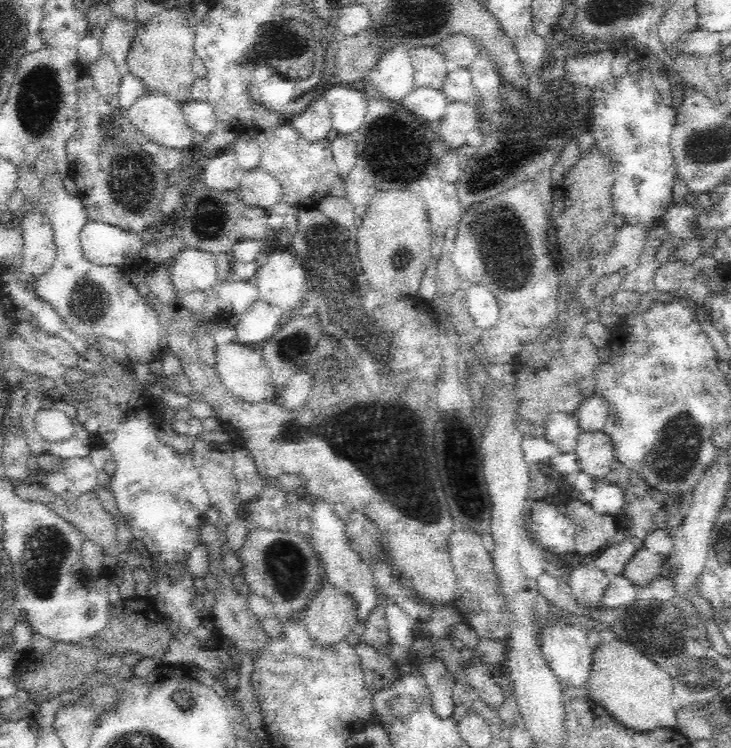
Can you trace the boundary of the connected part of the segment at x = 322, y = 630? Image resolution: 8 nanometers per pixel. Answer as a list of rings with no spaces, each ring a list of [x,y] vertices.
[[[325,580],[301,617],[310,636],[322,644],[338,644],[359,620],[352,595]]]

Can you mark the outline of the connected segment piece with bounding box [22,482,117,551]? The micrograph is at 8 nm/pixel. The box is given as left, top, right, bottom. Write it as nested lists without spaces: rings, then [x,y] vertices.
[[[26,482],[22,484],[26,488],[26,496],[29,500],[48,505],[48,508],[58,516],[84,533],[85,540],[94,541],[104,551],[116,544],[116,518],[104,509],[94,490],[82,494],[73,503],[68,503],[47,490],[43,483],[36,483],[33,486]]]

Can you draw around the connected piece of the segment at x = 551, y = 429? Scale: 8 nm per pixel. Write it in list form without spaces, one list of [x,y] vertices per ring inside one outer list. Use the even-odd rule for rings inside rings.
[[[550,413],[544,427],[548,442],[558,445],[562,452],[575,452],[576,440],[581,432],[576,413]]]

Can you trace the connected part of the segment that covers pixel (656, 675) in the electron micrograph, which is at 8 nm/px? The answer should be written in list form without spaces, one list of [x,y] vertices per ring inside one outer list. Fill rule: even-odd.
[[[618,637],[610,642],[601,642],[595,648],[592,667],[592,676],[586,687],[589,699],[604,706],[612,719],[637,732],[675,727],[677,712],[670,704],[674,689],[672,678],[639,648]]]

